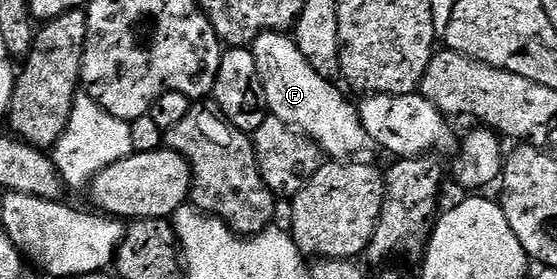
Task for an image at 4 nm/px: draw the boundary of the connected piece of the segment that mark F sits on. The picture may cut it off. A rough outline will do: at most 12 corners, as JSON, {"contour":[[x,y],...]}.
{"contour":[[291,36],[250,50],[267,112],[332,159],[366,145],[357,106]]}

